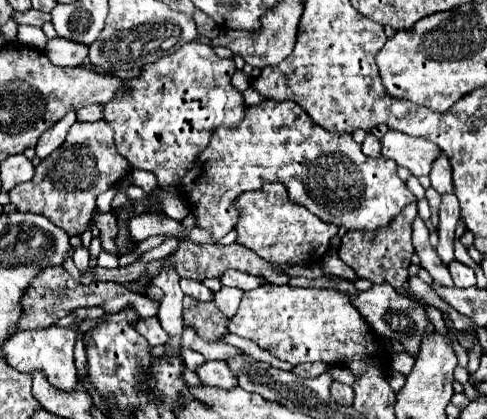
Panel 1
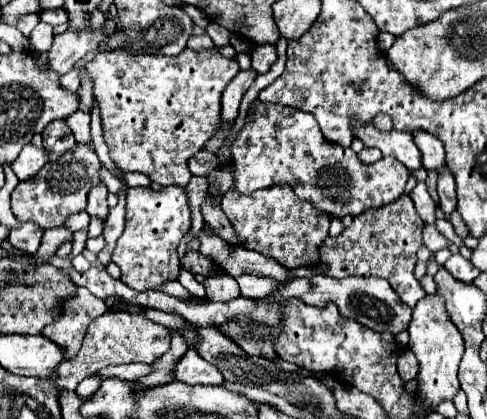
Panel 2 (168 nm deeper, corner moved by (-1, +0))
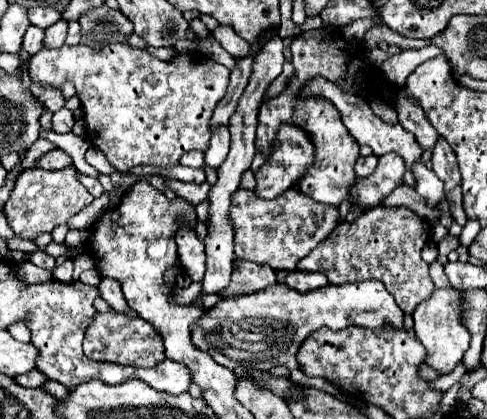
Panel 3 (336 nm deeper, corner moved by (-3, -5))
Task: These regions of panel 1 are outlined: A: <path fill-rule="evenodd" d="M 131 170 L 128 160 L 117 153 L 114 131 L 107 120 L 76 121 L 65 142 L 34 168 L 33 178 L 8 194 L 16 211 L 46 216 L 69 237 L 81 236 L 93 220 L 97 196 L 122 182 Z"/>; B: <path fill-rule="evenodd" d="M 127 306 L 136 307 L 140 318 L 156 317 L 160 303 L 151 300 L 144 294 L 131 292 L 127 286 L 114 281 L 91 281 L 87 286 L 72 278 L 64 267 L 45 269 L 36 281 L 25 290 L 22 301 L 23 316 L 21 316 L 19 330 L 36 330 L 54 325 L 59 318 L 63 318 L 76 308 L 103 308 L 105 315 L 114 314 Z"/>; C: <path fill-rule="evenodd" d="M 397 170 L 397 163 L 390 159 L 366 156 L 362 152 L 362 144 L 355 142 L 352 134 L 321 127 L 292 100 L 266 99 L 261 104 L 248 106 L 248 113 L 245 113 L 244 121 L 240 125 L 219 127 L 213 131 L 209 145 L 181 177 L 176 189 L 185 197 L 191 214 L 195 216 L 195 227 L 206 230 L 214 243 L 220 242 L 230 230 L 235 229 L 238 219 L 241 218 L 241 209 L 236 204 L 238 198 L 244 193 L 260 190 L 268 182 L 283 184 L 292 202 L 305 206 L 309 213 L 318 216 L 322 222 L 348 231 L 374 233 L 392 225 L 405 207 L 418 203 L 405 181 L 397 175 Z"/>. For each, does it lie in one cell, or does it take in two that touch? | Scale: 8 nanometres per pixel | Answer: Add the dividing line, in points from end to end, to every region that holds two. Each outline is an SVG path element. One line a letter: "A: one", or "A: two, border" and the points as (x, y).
A: one
B: one
C: one

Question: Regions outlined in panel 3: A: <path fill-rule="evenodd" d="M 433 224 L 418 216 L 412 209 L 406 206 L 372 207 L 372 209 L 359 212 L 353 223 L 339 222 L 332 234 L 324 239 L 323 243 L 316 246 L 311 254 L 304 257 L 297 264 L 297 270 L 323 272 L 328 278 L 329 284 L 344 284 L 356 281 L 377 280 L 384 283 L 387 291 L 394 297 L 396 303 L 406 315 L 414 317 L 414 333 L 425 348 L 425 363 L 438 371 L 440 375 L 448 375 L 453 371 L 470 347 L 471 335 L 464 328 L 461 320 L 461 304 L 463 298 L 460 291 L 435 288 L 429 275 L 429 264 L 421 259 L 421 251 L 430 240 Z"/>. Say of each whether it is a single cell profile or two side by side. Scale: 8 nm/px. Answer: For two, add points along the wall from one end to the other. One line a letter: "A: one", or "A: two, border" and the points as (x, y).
A: two, border (435, 288), (415, 307), (412, 314)

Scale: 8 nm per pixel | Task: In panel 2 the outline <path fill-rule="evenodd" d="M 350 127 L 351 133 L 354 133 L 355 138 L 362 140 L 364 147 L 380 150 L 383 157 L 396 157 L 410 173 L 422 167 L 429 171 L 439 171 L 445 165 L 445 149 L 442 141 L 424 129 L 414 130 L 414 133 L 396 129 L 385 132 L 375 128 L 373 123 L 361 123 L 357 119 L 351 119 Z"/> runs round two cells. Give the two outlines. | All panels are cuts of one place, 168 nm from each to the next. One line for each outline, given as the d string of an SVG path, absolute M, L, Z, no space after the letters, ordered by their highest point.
M351 119L350 127L351 133L362 140L364 147L380 150L383 157L396 157L410 173L423 167L412 132L396 129L385 132L375 128L373 123L361 123L357 119Z
M414 130L414 142L420 149L422 166L429 171L439 171L445 165L445 149L442 141L424 130Z

